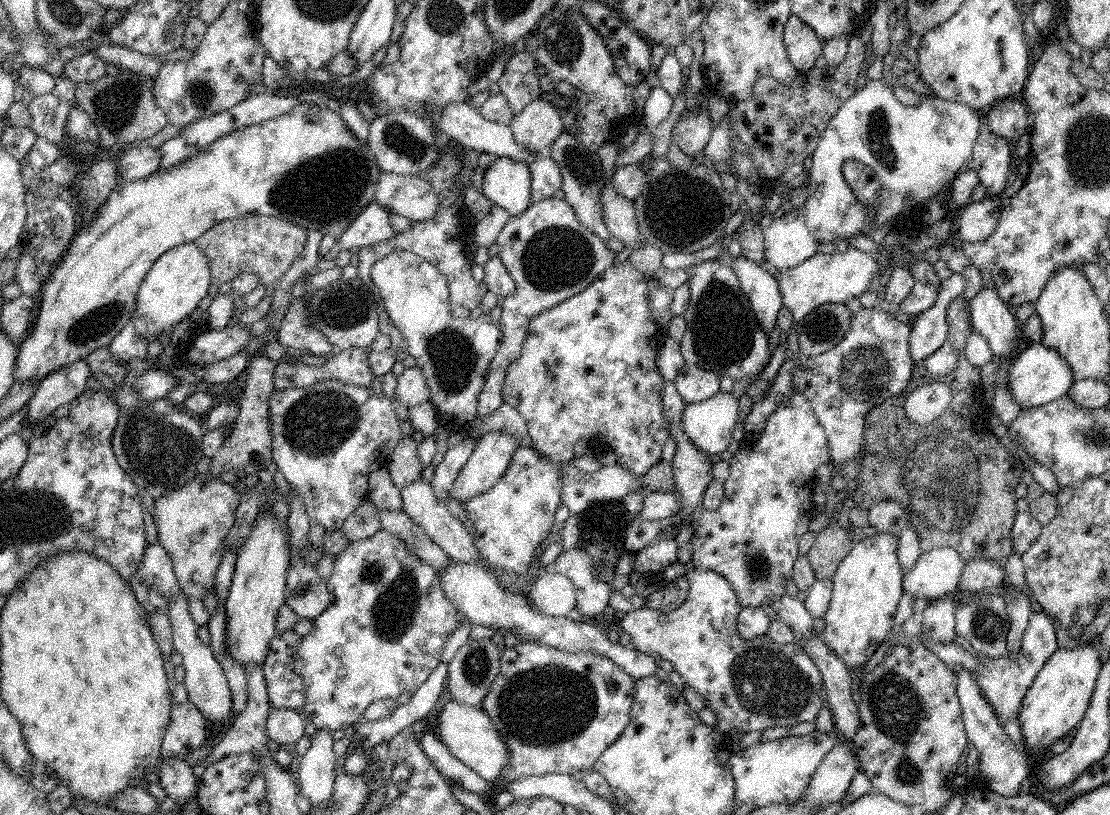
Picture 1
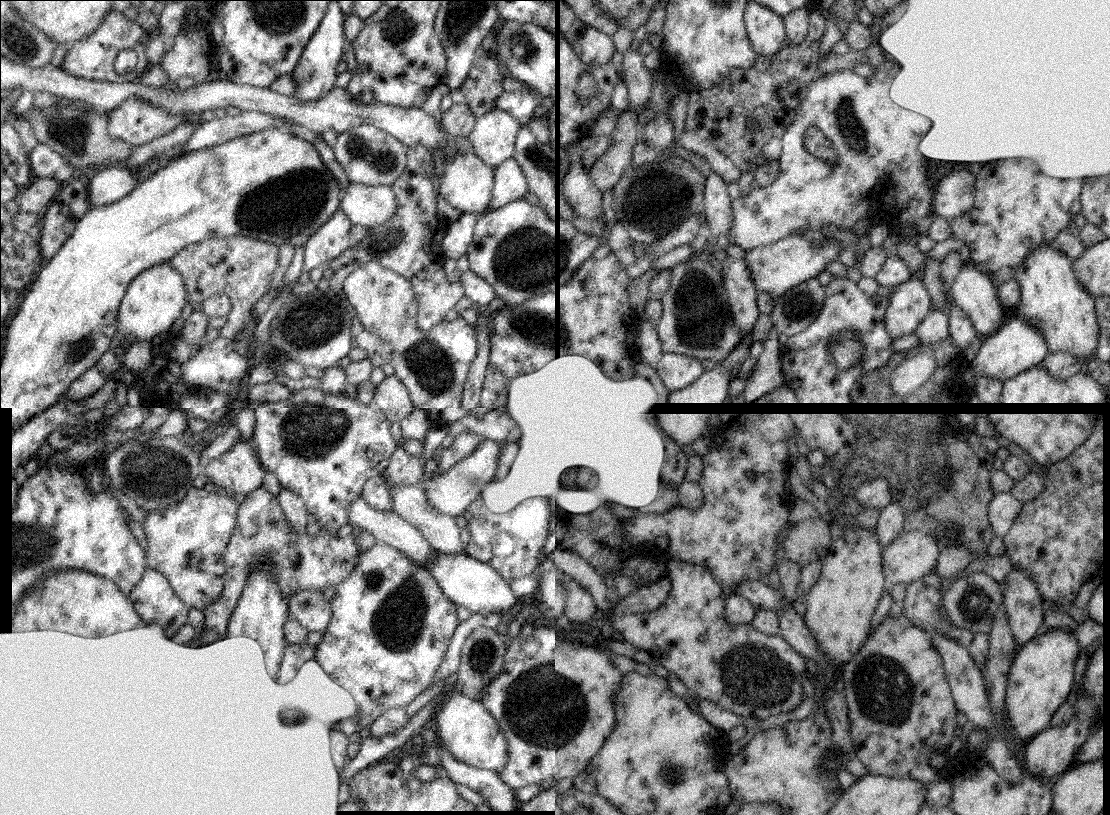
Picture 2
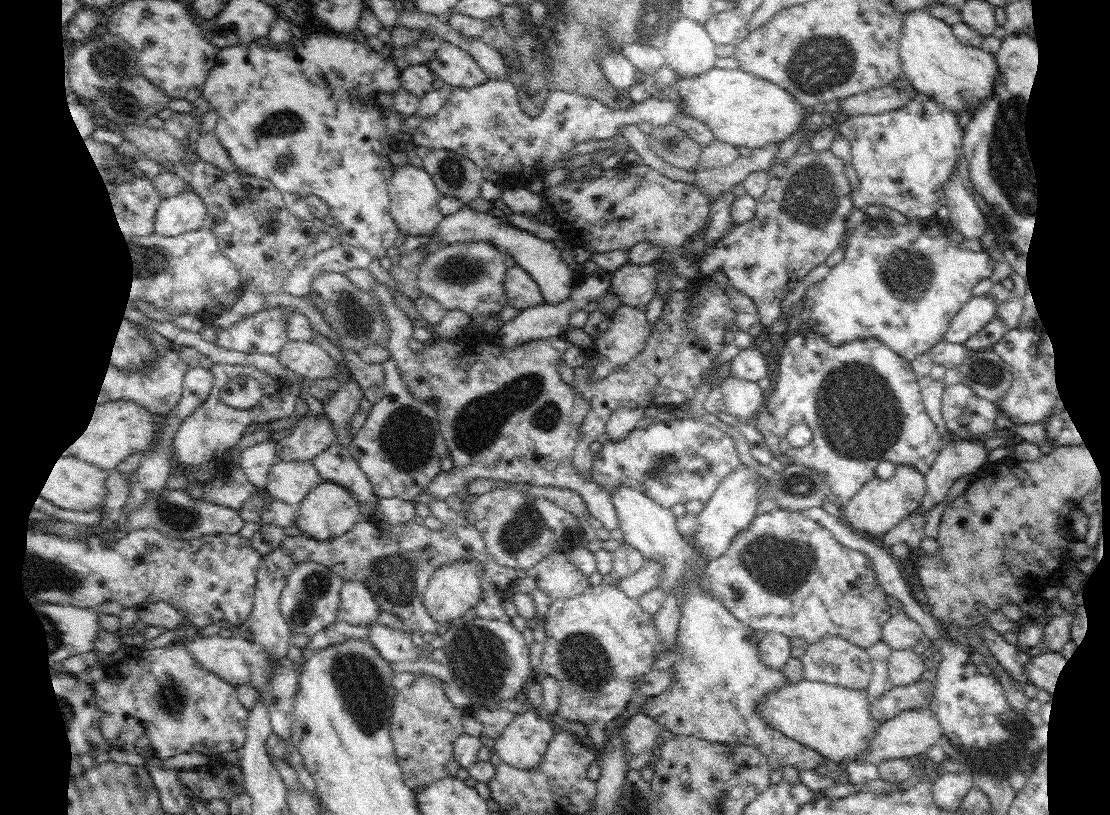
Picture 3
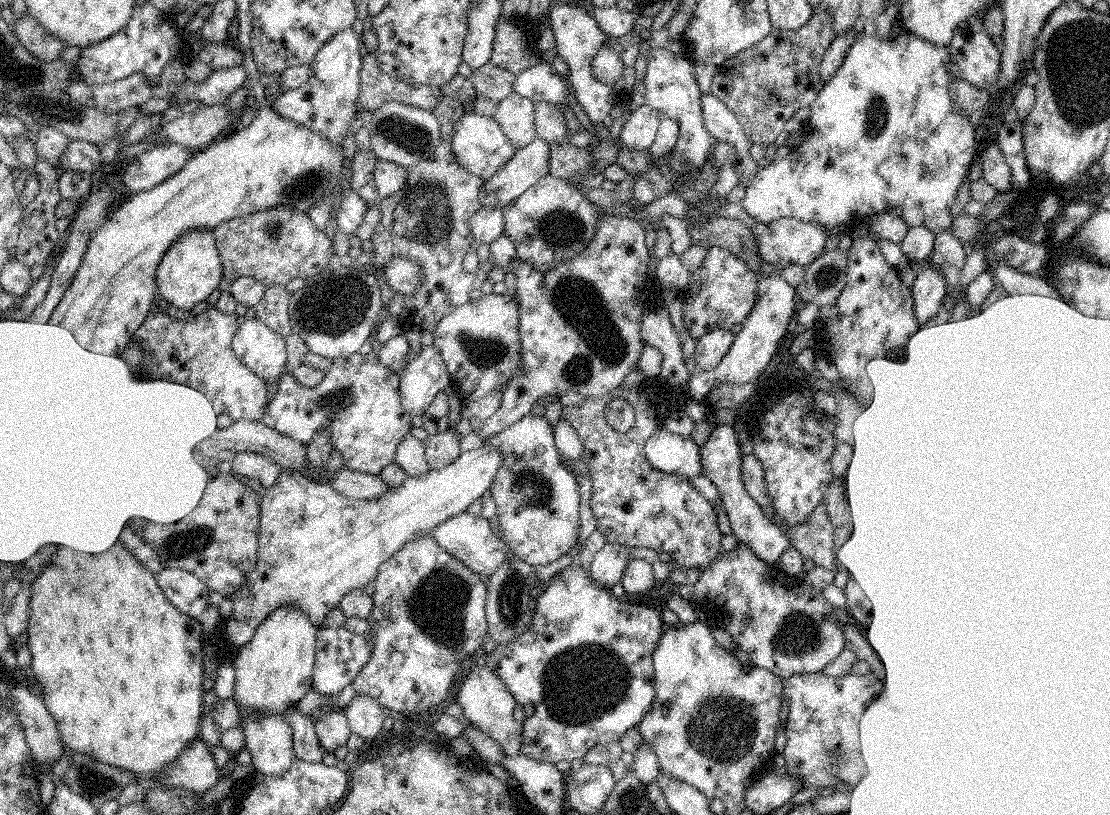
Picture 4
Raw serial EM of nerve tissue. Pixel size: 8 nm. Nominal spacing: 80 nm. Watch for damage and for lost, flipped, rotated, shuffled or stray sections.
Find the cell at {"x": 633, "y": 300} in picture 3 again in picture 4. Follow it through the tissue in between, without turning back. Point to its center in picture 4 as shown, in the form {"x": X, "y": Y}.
{"x": 721, "y": 458}

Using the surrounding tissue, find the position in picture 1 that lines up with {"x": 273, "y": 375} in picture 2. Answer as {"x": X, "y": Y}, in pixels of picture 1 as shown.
{"x": 296, "y": 359}

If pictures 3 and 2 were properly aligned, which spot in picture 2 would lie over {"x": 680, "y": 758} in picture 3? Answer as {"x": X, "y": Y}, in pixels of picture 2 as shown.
{"x": 212, "y": 517}

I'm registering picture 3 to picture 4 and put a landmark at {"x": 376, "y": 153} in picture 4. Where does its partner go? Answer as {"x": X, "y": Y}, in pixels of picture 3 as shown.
{"x": 330, "y": 623}

